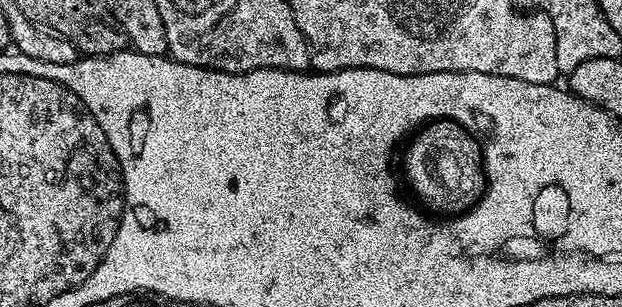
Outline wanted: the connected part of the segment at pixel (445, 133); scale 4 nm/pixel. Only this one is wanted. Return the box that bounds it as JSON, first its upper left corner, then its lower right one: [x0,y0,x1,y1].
[404,118,486,212]

